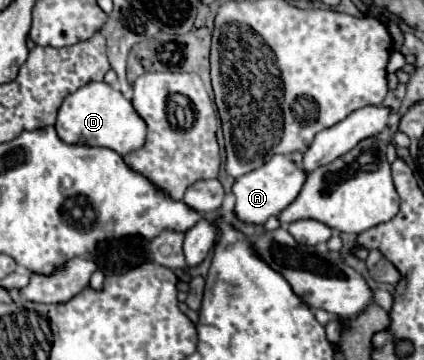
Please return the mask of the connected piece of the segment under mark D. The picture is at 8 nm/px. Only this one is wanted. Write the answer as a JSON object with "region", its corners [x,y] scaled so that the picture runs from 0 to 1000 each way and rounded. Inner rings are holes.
{"region":[[[248,225],[210,231],[167,258],[139,297],[130,358],[139,386],[163,403],[257,408],[281,431],[300,431],[328,414],[347,375],[347,347],[328,325],[328,314],[318,314],[309,281],[300,281],[281,253],[262,247],[262,236],[252,236]]]}

